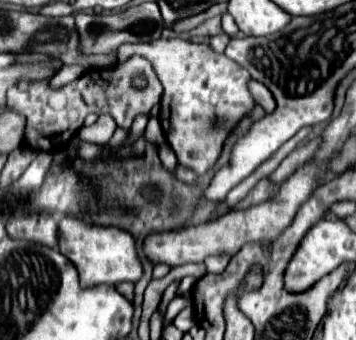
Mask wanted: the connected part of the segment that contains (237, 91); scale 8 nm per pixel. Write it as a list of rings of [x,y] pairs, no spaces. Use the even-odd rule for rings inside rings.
[[[180,38],[124,44],[118,48],[118,64],[126,62],[134,54],[150,60],[158,80],[164,86],[160,124],[166,140],[178,156],[178,164],[192,168],[198,176],[204,176],[220,158],[226,138],[244,118],[244,112],[252,112],[256,106],[254,96],[248,90],[252,80],[250,72],[224,54],[212,52],[206,44],[194,44]]]

